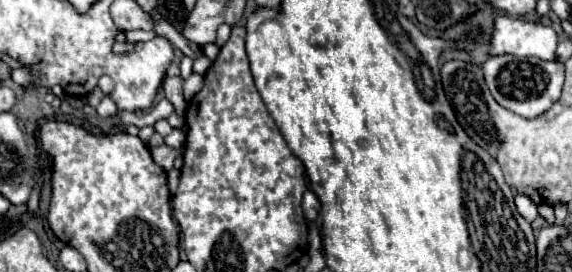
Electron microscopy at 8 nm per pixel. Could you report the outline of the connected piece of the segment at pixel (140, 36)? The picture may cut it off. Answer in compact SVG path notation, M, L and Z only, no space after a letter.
M129 31L125 33L126 41L131 43L145 42L154 39L157 35L153 31Z

